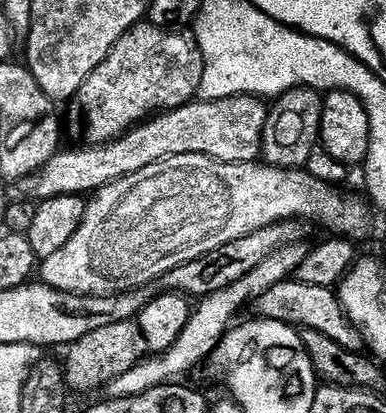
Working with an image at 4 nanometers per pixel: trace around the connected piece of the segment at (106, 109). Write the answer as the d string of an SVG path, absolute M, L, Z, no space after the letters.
M134 26L120 36L106 59L84 80L72 99L72 106L82 117L87 143L113 142L151 116L185 106L195 97L204 76L202 54L187 35L186 39L173 32L165 26Z

